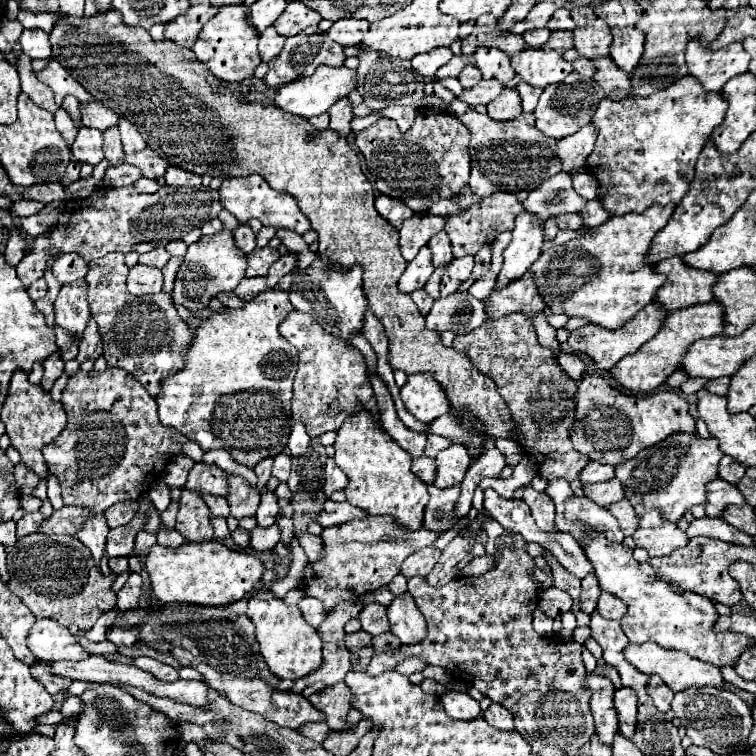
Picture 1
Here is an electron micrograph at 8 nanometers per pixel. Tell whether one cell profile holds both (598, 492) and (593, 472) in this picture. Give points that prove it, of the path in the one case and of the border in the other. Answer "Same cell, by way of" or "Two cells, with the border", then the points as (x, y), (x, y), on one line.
Two cells, with the border (578, 478), (584, 484), (601, 483), (602, 481), (609, 481), (615, 478)

